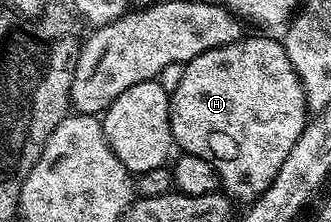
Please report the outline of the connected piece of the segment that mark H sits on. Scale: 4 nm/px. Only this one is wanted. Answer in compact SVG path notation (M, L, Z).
M242 36L239 41L211 48L184 65L183 80L171 94L169 103L174 143L184 153L207 160L215 168L220 189L234 203L251 204L275 180L279 168L283 168L283 160L287 160L287 152L295 148L295 140L305 130L307 107L303 84L284 45L273 38Z

